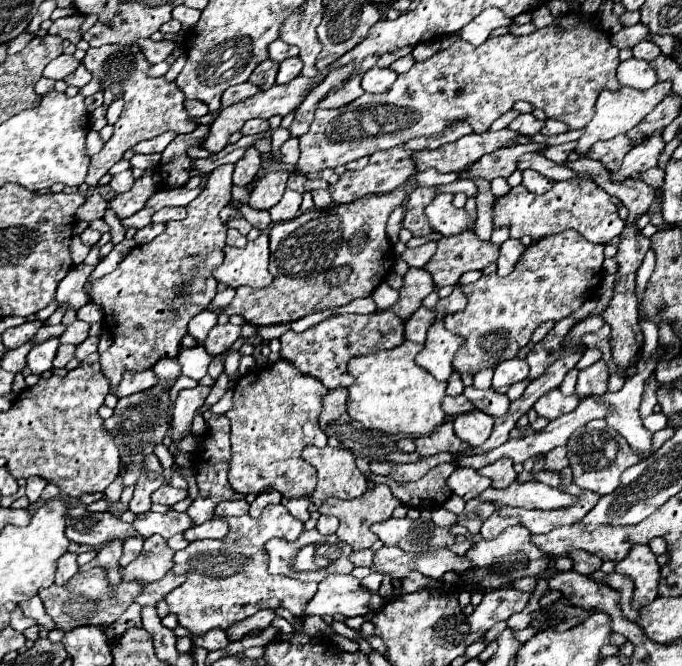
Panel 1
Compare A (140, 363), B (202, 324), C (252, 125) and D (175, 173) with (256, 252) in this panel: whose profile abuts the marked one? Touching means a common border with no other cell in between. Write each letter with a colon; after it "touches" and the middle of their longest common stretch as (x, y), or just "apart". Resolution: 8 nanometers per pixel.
A: touches (219, 266)
B: apart
C: apart
D: apart

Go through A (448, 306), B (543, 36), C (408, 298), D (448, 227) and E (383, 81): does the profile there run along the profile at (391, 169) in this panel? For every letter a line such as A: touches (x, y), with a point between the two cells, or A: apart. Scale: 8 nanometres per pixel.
A: apart
B: touches (385, 149)
C: apart
D: apart
E: apart

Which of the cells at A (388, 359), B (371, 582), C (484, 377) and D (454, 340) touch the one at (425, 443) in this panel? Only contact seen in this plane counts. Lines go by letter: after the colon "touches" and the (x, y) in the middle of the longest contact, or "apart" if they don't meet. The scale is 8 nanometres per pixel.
A: touches (433, 430)
B: apart
C: apart
D: apart

